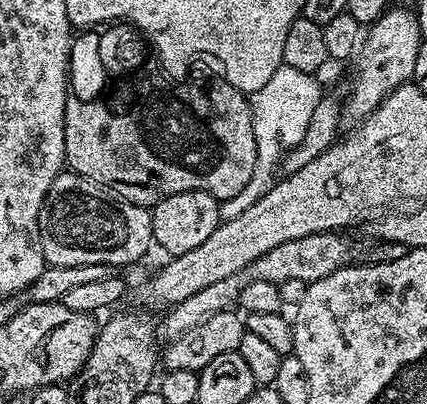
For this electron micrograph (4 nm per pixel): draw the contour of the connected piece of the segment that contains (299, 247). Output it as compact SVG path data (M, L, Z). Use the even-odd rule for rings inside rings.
M331 232L328 234L313 234L312 236L300 236L300 240L287 240L285 244L280 244L276 248L272 248L272 252L264 252L256 259L251 266L245 266L240 272L236 272L232 276L224 276L224 280L216 280L216 284L208 284L208 288L200 288L200 292L196 292L196 296L188 296L188 300L184 300L180 304L169 307L165 311L162 326L160 322L160 330L167 335L167 339L173 340L179 338L184 332L198 326L201 322L206 322L213 314L219 314L222 310L229 310L235 305L240 296L240 292L252 280L262 280L268 282L283 283L290 280L300 280L307 284L316 280L324 280L324 276L332 276L332 272L336 272L341 266L351 265L354 254L354 246L346 239L347 235L342 232Z

